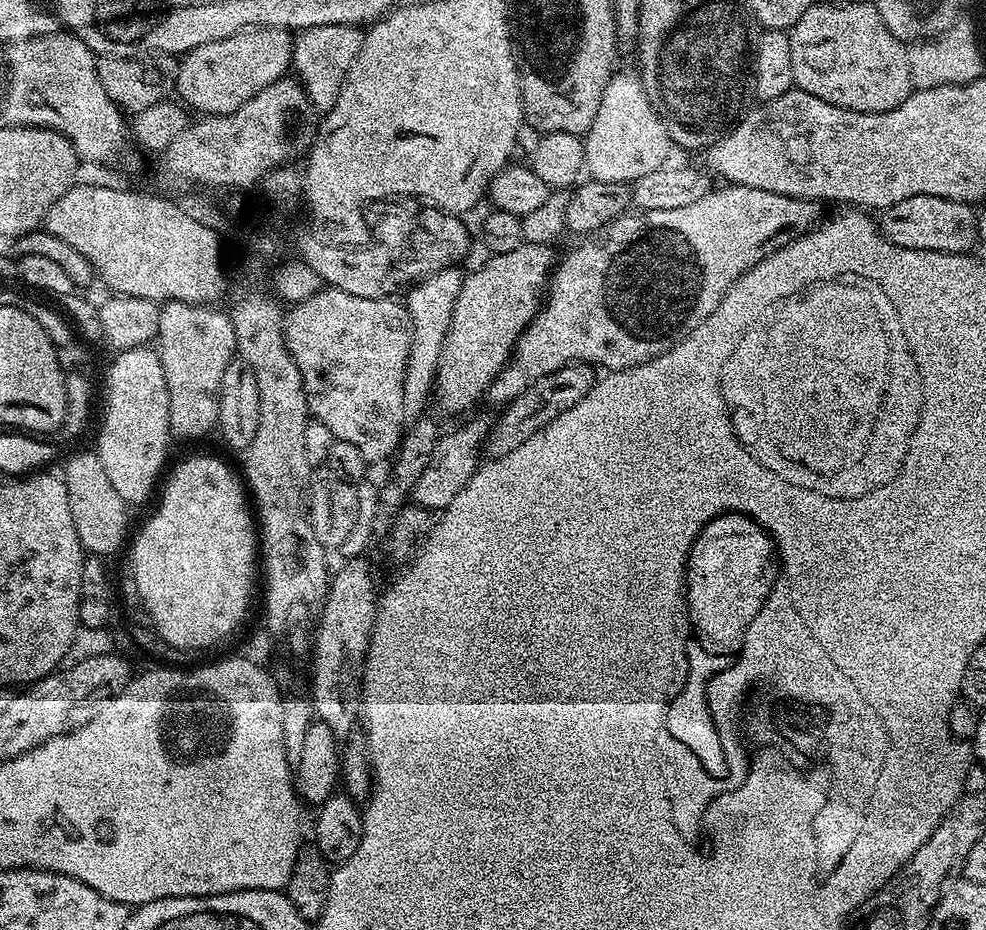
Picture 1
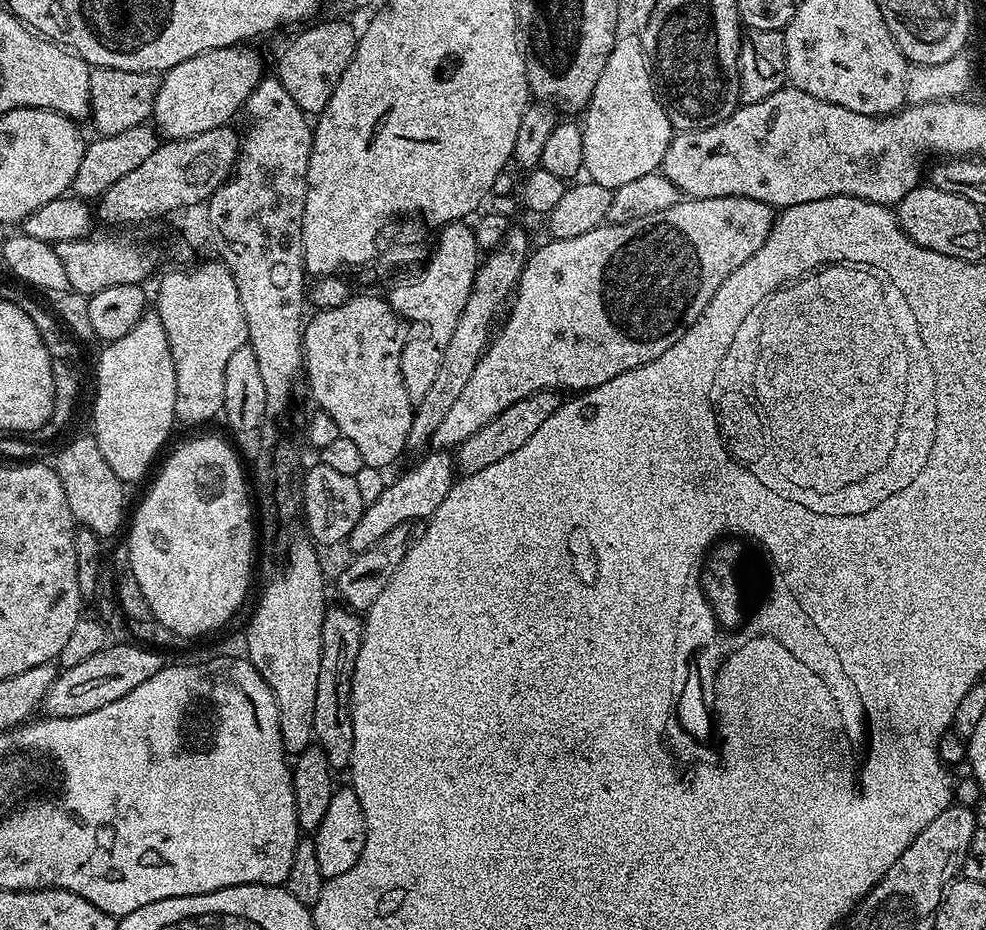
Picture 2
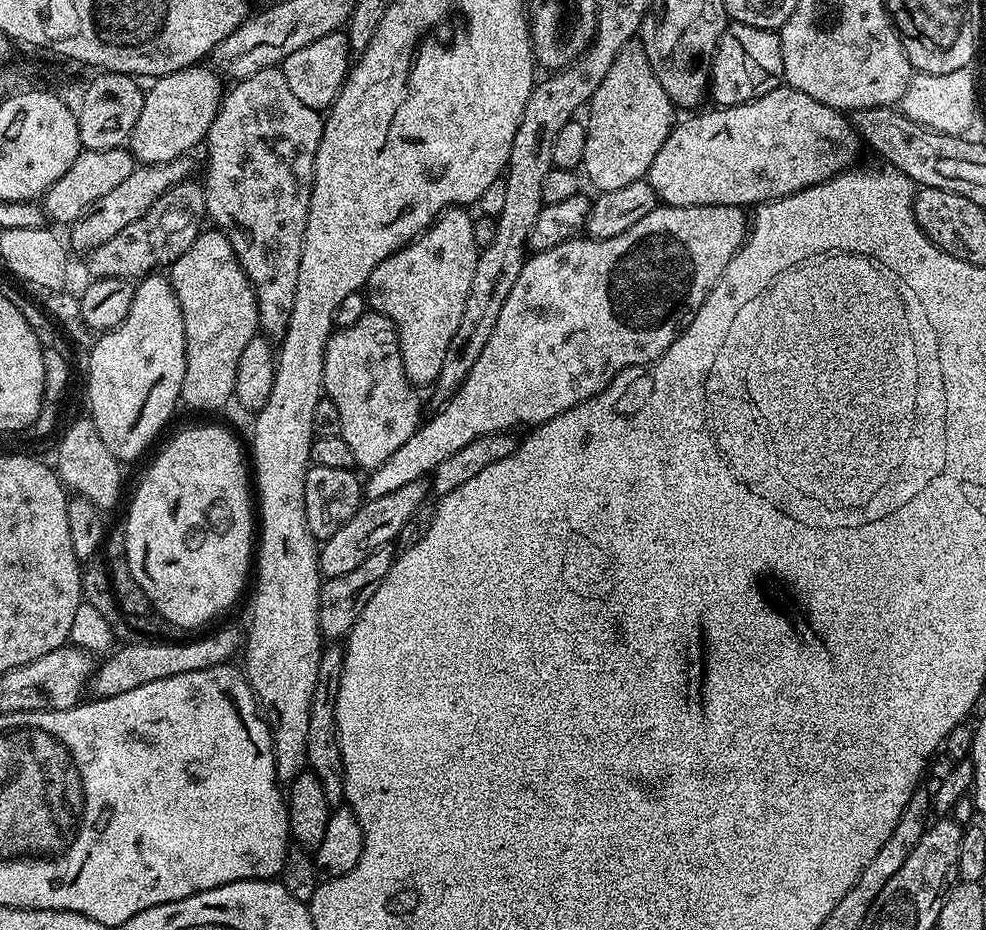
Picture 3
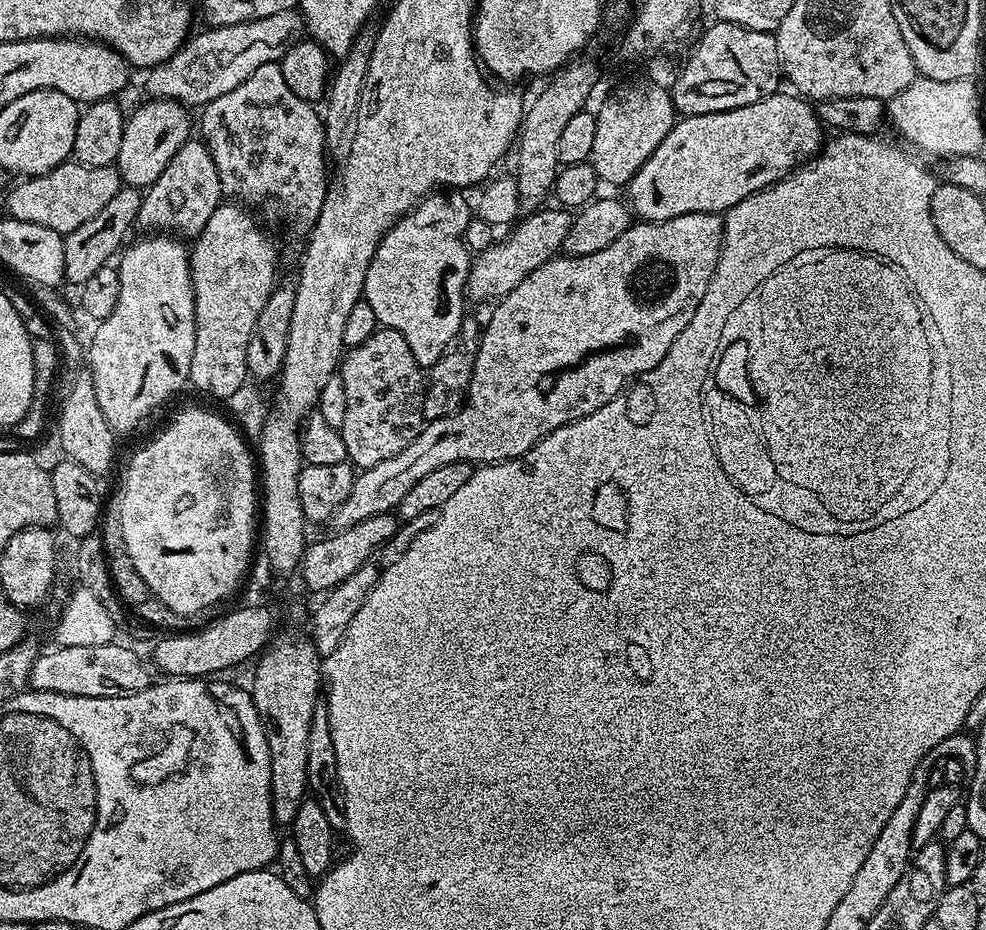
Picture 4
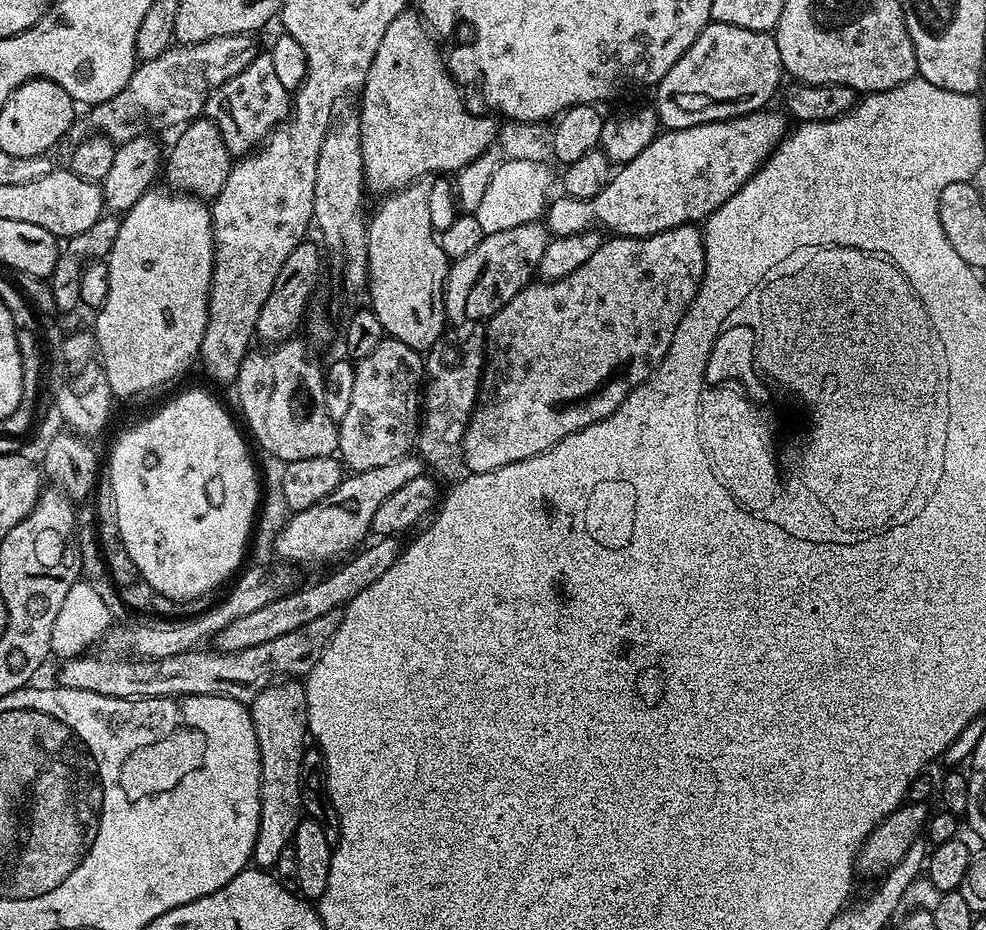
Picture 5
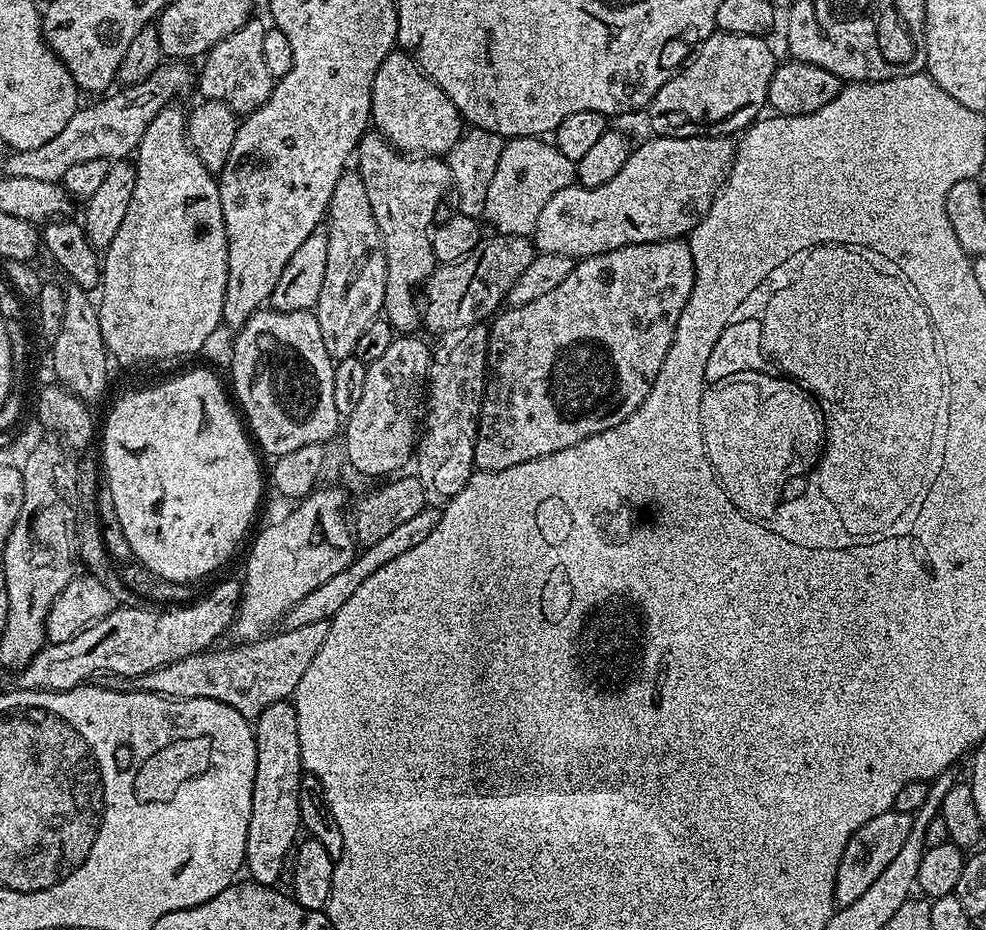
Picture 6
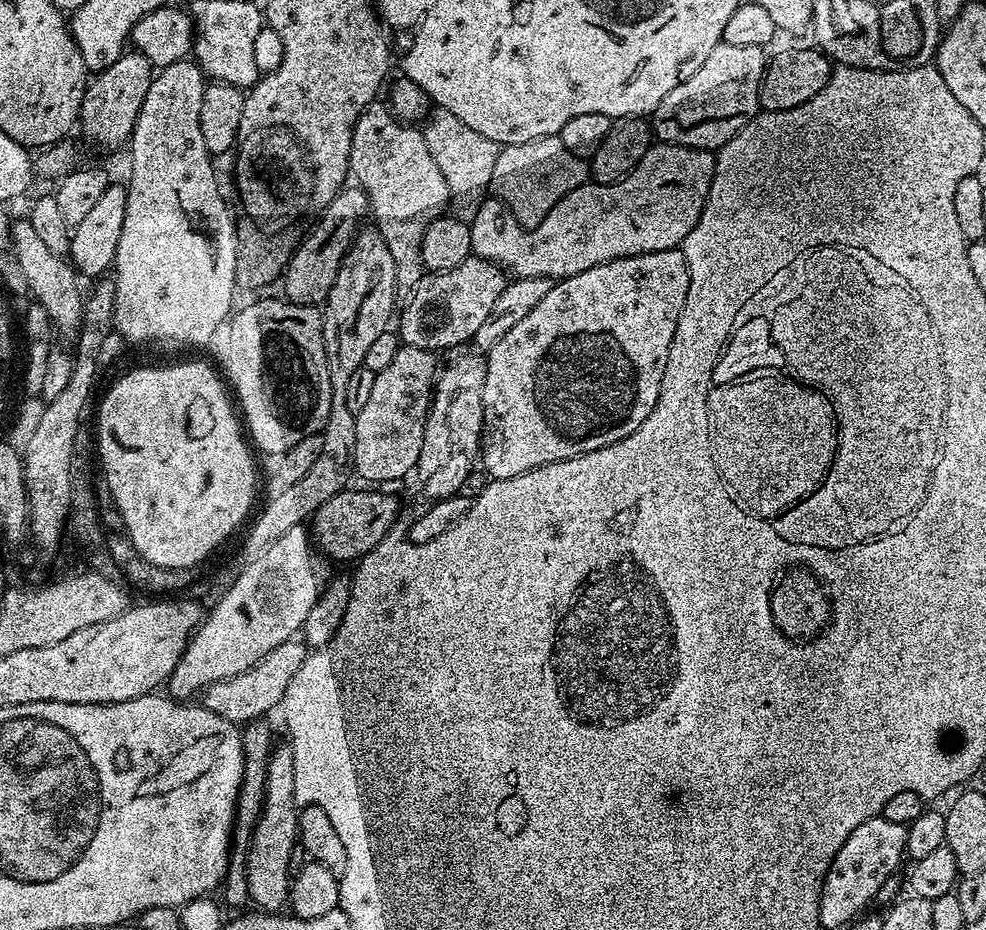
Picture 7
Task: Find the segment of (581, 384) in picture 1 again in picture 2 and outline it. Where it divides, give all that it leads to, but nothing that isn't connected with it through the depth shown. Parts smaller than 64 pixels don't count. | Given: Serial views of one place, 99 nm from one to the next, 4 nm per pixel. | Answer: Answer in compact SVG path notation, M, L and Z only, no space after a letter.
M545 390L530 394L526 398L514 402L506 410L502 410L502 414L498 414L498 418L486 422L486 426L482 426L482 430L478 430L478 434L466 438L466 442L462 442L455 448L454 463L457 473L461 477L478 474L478 470L486 470L486 466L491 466L501 458L506 458L506 454L514 454L514 450L518 450L518 446L522 446L527 440L534 438L534 430L538 430L538 426L542 426L542 422L546 422L546 418L550 418L550 414L554 414L554 410L558 410L561 403L562 396L559 391Z

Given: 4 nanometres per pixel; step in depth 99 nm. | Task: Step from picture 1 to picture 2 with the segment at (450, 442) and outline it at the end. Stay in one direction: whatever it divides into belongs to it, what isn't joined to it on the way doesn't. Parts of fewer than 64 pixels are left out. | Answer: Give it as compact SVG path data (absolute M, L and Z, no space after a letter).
M444 450L429 451L429 456L424 456L409 472L404 472L393 484L388 484L376 497L367 501L362 518L358 518L358 526L350 530L346 541L349 553L364 552L382 534L390 534L394 526L399 524L411 525L412 520L427 521L429 516L442 506L446 494L450 494L458 473L453 457Z

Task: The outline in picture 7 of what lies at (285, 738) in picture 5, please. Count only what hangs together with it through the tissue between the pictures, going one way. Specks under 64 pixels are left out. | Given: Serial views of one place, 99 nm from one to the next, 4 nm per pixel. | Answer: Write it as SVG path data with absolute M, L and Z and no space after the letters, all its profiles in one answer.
M288 742L284 744L277 743L272 750L272 757L268 759L266 766L266 782L264 783L264 805L260 810L260 817L256 820L256 829L252 831L252 840L248 843L248 861L244 864L246 866L246 882L248 883L248 899L257 909L265 912L280 912L281 909L287 905L288 902L288 886L294 875L292 870L292 851L298 842L298 833L300 830L300 817L298 815L298 803L296 804L295 796L298 796L298 789L296 787L296 763L294 762L294 754L292 753L292 745Z

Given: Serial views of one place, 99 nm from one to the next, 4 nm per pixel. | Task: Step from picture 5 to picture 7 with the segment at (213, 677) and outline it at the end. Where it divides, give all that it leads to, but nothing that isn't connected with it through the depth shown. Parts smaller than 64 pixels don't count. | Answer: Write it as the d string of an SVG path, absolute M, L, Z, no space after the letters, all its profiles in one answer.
M300 638L282 642L282 646L274 646L274 650L270 650L270 654L262 658L262 662L250 666L250 670L229 680L219 680L209 684L202 693L203 707L237 726L259 721L271 708L274 710L280 708L280 700L286 694L286 686L290 686L302 662L306 662L309 651L308 645Z

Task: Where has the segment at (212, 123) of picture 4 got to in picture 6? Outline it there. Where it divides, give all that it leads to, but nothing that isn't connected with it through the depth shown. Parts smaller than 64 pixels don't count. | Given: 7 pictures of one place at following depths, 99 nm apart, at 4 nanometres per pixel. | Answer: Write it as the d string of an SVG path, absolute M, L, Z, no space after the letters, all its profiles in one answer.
M259 18L246 22L234 34L222 38L222 42L206 53L200 68L200 96L205 100L217 100L237 114L257 112L270 98L274 83L270 70L262 58L262 38L266 38L268 28Z

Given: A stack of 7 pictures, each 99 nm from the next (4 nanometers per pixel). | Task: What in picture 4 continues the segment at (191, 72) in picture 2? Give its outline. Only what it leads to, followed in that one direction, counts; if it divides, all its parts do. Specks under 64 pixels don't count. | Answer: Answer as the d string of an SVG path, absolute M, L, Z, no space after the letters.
M152 98L148 103L136 109L127 117L124 125L121 149L115 162L115 168L121 181L127 187L137 190L147 188L162 174L170 158L191 137L189 112L185 105L175 100Z

